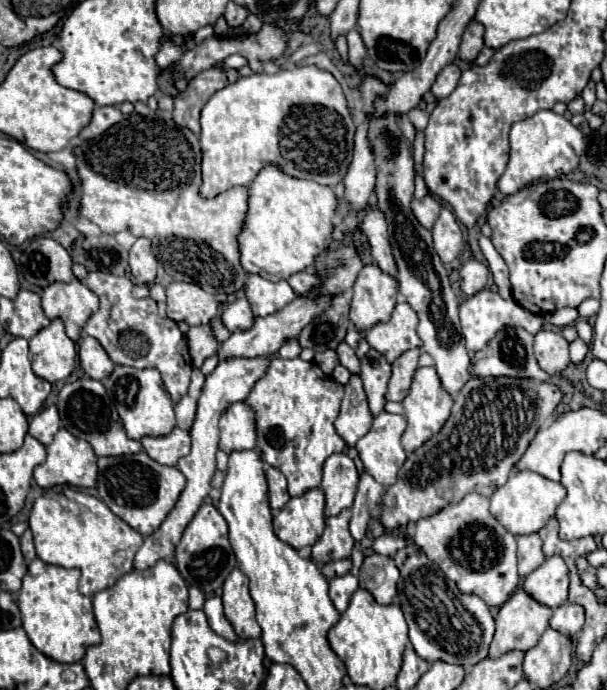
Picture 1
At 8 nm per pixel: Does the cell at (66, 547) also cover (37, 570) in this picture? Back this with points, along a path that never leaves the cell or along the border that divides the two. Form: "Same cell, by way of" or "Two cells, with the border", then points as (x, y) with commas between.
Two cells, with the border (37, 558), (40, 558), (44, 563), (48, 563), (48, 565), (57, 565), (66, 569), (79, 569), (81, 571), (80, 593), (86, 597), (93, 598)

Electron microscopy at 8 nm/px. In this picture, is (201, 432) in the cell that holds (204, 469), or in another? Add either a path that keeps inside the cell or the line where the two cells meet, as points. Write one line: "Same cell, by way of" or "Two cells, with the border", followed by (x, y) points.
Same cell, by way of (207, 468)

